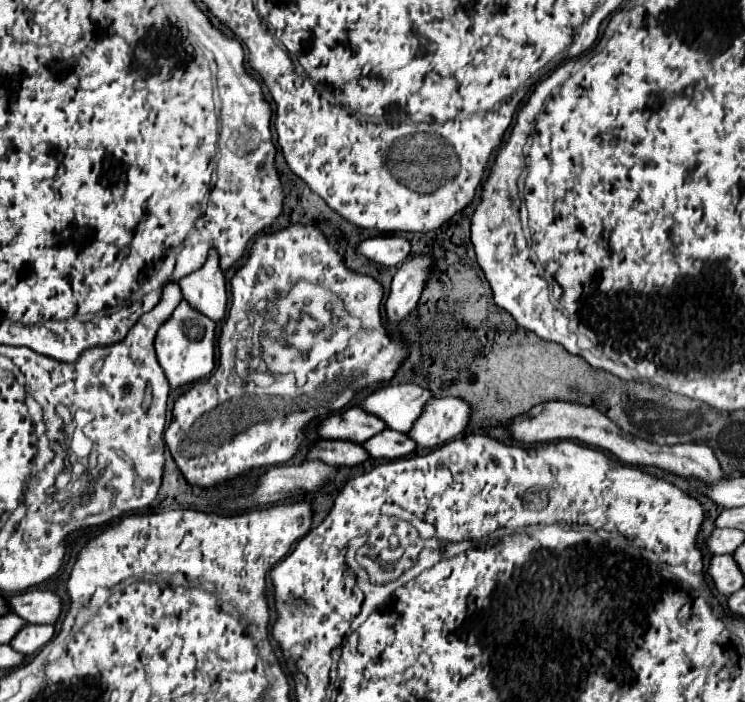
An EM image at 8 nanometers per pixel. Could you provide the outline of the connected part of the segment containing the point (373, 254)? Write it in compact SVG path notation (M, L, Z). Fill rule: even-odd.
M375 237L359 243L359 253L381 265L399 265L411 251L411 243L403 237Z

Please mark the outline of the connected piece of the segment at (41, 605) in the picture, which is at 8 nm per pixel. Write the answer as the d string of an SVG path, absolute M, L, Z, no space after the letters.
M29 589L9 599L11 611L27 619L29 623L57 623L63 601L47 589Z

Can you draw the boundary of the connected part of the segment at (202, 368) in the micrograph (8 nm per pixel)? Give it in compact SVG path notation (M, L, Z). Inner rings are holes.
M185 299L175 307L173 315L159 327L155 337L155 351L171 389L205 379L215 367L215 323L193 309Z

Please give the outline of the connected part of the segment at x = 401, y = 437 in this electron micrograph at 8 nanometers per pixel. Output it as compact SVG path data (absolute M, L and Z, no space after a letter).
M393 429L381 431L379 435L371 437L365 447L369 449L371 457L383 457L383 459L399 459L405 455L411 455L417 445L407 433L399 433Z

